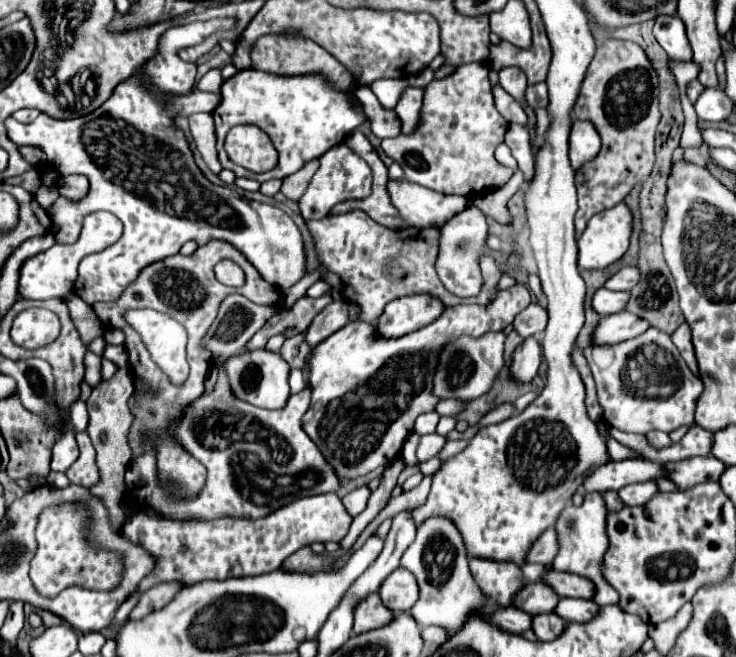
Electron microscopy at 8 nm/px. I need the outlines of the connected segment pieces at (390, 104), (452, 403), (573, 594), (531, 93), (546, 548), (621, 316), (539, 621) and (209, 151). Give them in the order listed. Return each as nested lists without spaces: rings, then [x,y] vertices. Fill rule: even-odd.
[[[394,78],[394,80],[376,80],[370,90],[376,94],[380,104],[384,108],[396,108],[402,92],[408,88],[406,78]]]
[[[440,400],[436,404],[436,412],[440,416],[454,416],[462,410],[462,406],[464,406],[464,402],[458,402],[458,400]]]
[[[548,568],[542,574],[542,582],[548,584],[560,598],[586,598],[586,600],[590,600],[594,594],[594,586],[586,578],[566,574],[566,572],[556,572],[552,568]]]
[[[538,82],[538,84],[530,84],[526,88],[526,94],[524,94],[528,106],[532,110],[536,108],[546,108],[548,104],[548,92],[546,92],[546,82]]]
[[[548,528],[528,548],[528,552],[526,552],[526,564],[544,564],[544,566],[550,566],[552,560],[554,560],[554,556],[556,556],[556,552],[558,552],[556,532],[552,528]]]
[[[618,312],[618,314],[604,316],[598,322],[598,326],[592,332],[592,340],[594,344],[616,344],[642,334],[648,326],[650,324],[646,324],[646,320],[630,312]]]
[[[552,612],[532,616],[532,632],[536,634],[538,640],[554,640],[554,638],[558,638],[564,626],[566,626],[566,622],[560,616],[552,614]]]
[[[194,114],[188,118],[190,120],[190,140],[194,148],[200,152],[204,158],[206,166],[214,172],[220,174],[222,166],[216,156],[216,136],[214,136],[214,122],[210,114]]]

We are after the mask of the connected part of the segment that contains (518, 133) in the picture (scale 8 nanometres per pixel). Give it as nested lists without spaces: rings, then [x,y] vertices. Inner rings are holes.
[[[510,124],[510,126],[508,126],[508,132],[506,132],[506,136],[504,136],[504,142],[506,142],[508,148],[512,150],[512,156],[516,158],[518,168],[524,172],[524,178],[530,180],[534,156],[532,156],[532,148],[530,148],[528,128],[526,128],[526,126]]]

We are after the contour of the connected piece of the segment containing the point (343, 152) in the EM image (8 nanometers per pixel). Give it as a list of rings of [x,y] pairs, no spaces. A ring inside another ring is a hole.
[[[338,144],[338,146],[330,148],[320,158],[318,172],[314,174],[314,178],[310,180],[310,186],[306,188],[306,192],[298,200],[300,214],[302,214],[304,220],[326,218],[328,212],[330,212],[330,208],[336,206],[338,202],[370,196],[370,188],[372,188],[372,172],[370,172],[370,166],[360,156],[356,156],[354,152],[350,152],[350,148],[346,144]]]

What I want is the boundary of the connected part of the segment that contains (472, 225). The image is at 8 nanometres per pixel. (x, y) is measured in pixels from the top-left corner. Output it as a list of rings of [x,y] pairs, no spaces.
[[[470,206],[452,220],[448,220],[440,228],[440,240],[438,240],[438,260],[436,260],[436,272],[446,288],[450,288],[452,294],[460,296],[476,296],[482,286],[482,276],[478,268],[478,258],[482,254],[482,246],[488,234],[488,226],[484,220],[484,214]]]

